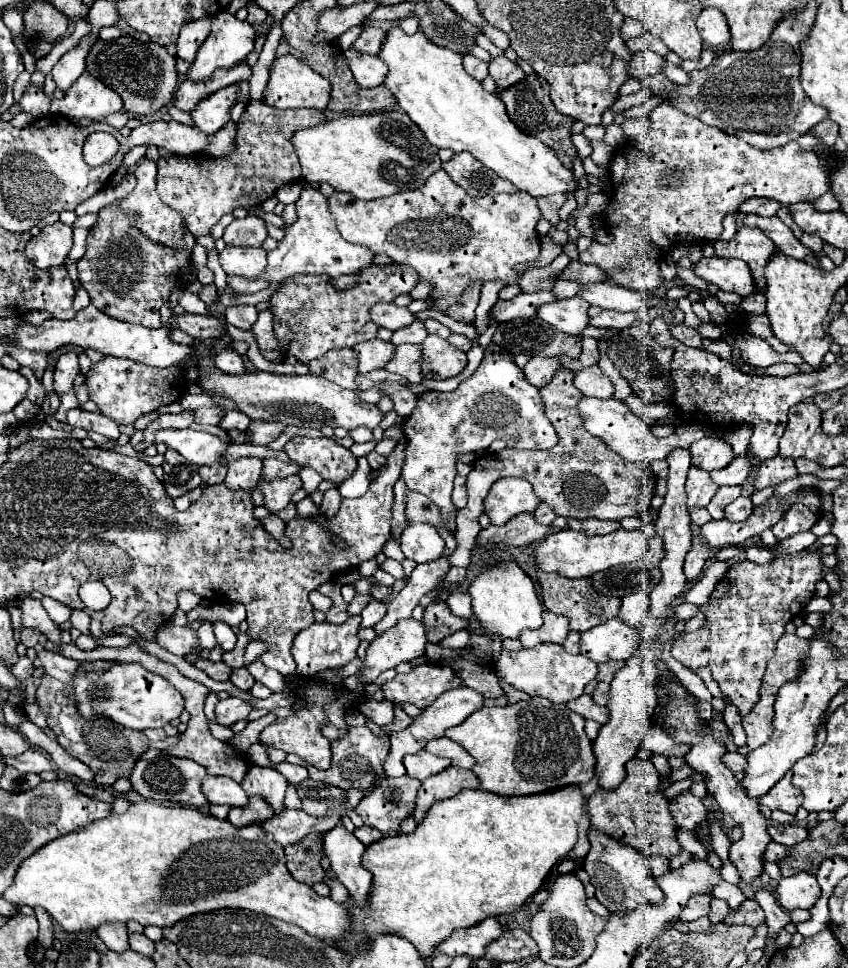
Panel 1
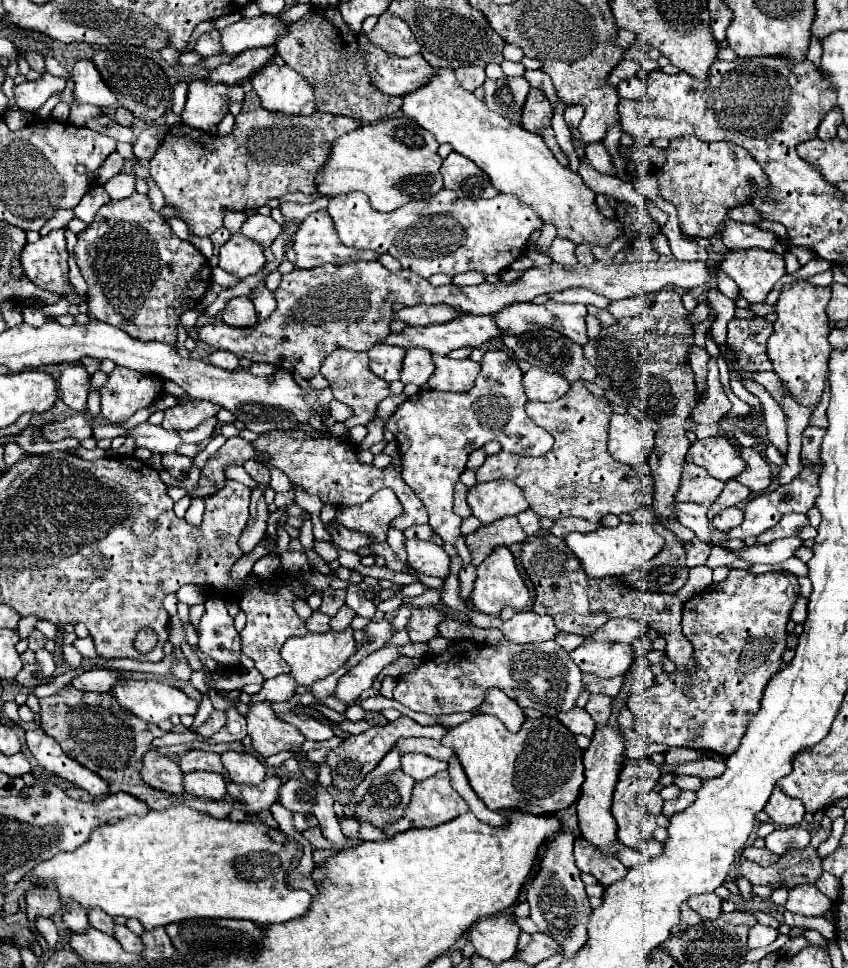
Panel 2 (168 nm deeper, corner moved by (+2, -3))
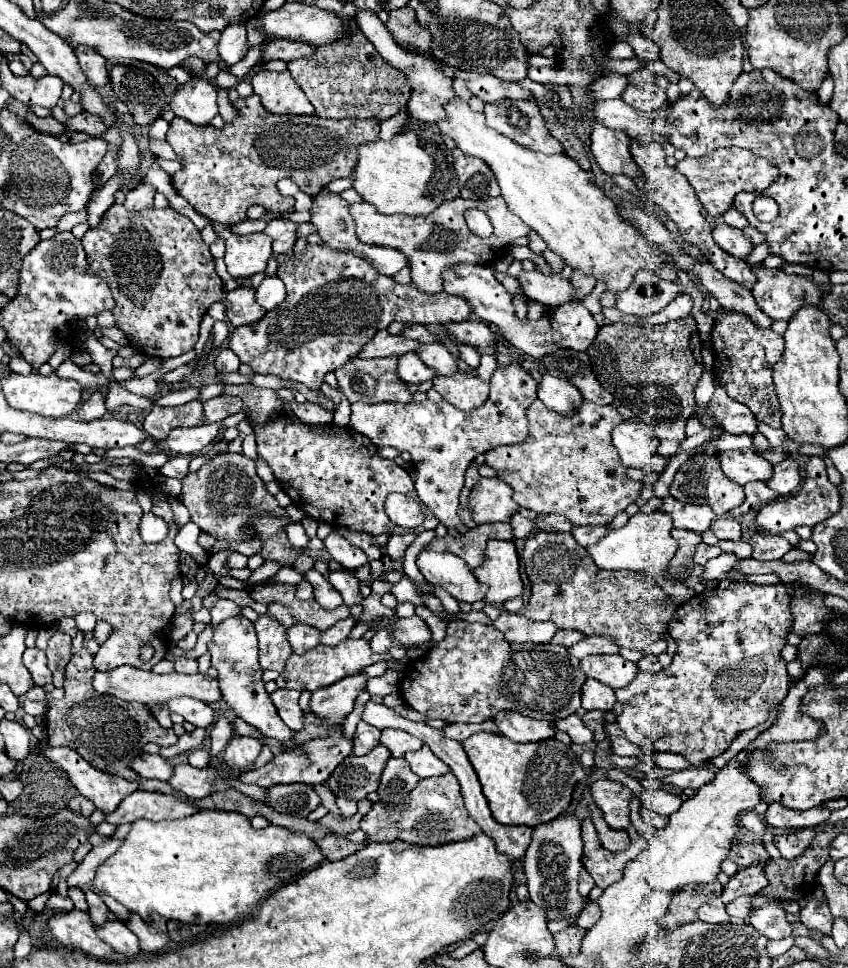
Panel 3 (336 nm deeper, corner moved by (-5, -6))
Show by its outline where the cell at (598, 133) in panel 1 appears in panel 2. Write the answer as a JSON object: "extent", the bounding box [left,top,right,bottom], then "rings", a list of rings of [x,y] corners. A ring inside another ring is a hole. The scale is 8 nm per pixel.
{"extent":[564,107,584,129],"rings":[[[566,107],[564,119],[566,119],[568,127],[578,129],[578,125],[580,125],[580,121],[582,121],[582,111],[584,111],[584,109],[580,109],[580,107]]]}

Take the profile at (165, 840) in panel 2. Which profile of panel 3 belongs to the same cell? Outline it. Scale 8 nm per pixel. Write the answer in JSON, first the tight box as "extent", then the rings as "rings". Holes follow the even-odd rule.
{"extent":[93,810,325,924],"rings":[[[201,810],[193,816],[181,820],[135,820],[131,832],[123,840],[123,846],[99,866],[93,886],[105,894],[119,900],[127,910],[137,912],[145,920],[151,912],[167,920],[179,920],[187,924],[231,924],[239,922],[257,908],[267,896],[277,888],[293,882],[297,876],[303,876],[325,856],[319,846],[301,832],[291,832],[281,826],[267,826],[255,830],[251,820],[237,812],[219,812],[219,810]]]}

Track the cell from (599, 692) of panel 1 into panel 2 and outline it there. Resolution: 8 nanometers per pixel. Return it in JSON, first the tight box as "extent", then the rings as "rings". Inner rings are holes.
{"extent":[584,693,614,727],"rings":[[[600,693],[600,695],[592,695],[584,709],[592,715],[592,719],[596,721],[596,725],[600,727],[600,725],[604,725],[608,721],[608,717],[612,713],[612,703],[614,703],[612,697]]]}

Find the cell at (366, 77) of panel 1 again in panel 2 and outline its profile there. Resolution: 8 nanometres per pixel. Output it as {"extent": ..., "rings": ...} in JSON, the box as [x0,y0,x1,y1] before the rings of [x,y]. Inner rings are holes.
{"extent":[361,45,432,95],"rings":[[[372,45],[372,51],[362,49],[361,55],[372,85],[388,95],[404,95],[412,89],[418,89],[424,85],[424,81],[428,81],[428,73],[432,73],[432,67],[420,53],[402,59],[388,55]]]}

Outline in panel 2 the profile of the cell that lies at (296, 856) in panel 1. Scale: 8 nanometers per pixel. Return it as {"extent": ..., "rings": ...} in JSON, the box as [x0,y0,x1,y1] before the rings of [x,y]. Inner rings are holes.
{"extent":[302,827,332,849],"rings":[[[312,827],[312,829],[306,829],[302,833],[302,837],[312,845],[312,849],[330,849],[332,843],[328,839],[324,839],[320,827]]]}

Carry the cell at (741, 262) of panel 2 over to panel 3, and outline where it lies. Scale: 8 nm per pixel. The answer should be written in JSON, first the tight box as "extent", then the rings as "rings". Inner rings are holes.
{"extent":[753,264,821,322],"rings":[[[759,264],[753,266],[753,272],[757,276],[757,282],[755,282],[755,288],[753,288],[753,296],[755,296],[755,302],[759,304],[759,308],[769,314],[773,320],[785,320],[789,322],[795,312],[803,306],[821,306],[821,292],[817,290],[817,286],[805,278],[805,276],[789,276],[785,274],[783,270],[777,270],[777,268],[763,268]]]}

